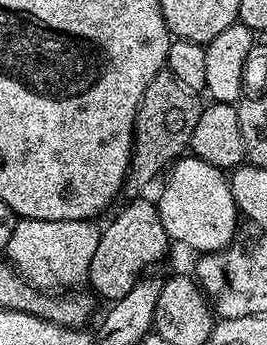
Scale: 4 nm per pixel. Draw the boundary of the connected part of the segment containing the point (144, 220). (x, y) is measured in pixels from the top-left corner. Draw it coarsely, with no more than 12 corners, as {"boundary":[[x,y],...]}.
{"boundary":[[136,197],[100,232],[87,282],[115,301],[168,251],[160,208]]}

